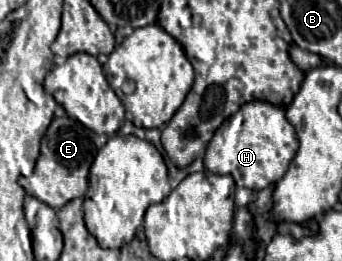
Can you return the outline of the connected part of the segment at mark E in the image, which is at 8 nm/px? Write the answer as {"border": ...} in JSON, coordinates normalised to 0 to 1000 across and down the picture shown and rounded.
{"border":[[[161,448],[126,525],[120,594],[108,609],[102,655],[91,678],[61,678],[56,701],[73,724],[79,747],[108,755],[114,770],[137,778],[155,801],[178,801],[190,778],[202,778],[219,755],[243,755],[260,709],[260,648],[289,586],[289,571],[307,556],[319,525],[284,517],[231,464],[208,448]]]}

